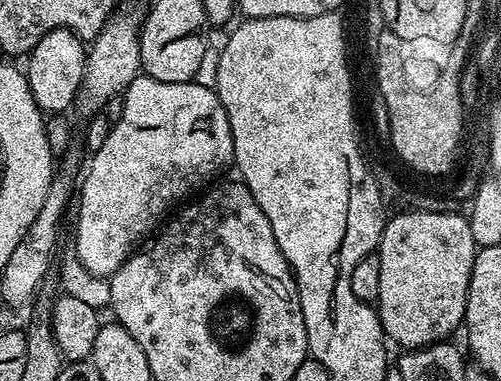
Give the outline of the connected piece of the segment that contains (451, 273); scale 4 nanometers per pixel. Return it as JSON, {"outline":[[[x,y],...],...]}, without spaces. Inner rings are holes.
{"outline":[[[451,209],[441,210],[399,210],[397,213],[391,214],[385,220],[382,228],[382,240],[379,241],[376,253],[380,257],[380,293],[378,294],[378,302],[376,310],[378,319],[382,322],[382,329],[386,333],[386,338],[391,344],[399,343],[402,349],[421,349],[431,347],[433,343],[441,343],[449,340],[454,330],[463,326],[466,318],[466,294],[468,293],[468,285],[470,284],[470,274],[472,273],[472,265],[474,264],[474,252],[476,244],[472,237],[472,229],[470,228],[469,218],[465,214],[457,215]]]}

